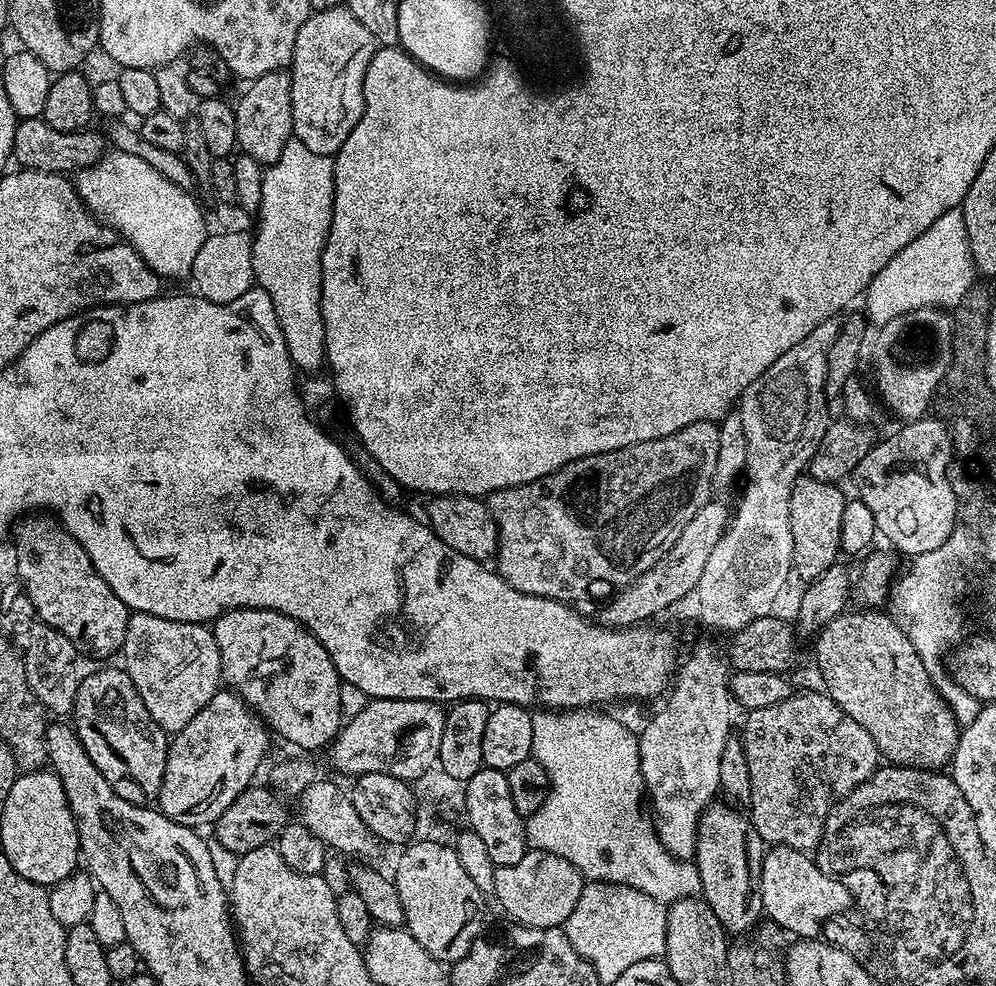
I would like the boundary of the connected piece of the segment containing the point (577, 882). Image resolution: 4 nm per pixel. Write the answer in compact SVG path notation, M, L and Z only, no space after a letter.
M529 850L522 862L514 866L502 866L494 874L496 900L504 903L509 921L523 924L525 928L559 928L573 914L585 879L570 861L549 852Z

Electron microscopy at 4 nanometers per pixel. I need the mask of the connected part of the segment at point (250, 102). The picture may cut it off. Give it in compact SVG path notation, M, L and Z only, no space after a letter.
M283 69L272 71L270 74L264 74L251 81L245 88L247 88L246 92L234 106L235 122L238 127L237 147L245 155L253 156L261 165L267 166L278 160L282 150L285 149L286 142L294 136L291 73Z

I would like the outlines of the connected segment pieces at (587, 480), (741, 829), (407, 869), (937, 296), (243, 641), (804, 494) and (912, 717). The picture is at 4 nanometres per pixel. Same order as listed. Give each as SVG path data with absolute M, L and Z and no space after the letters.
M717 421L694 422L674 434L666 434L666 438L654 438L650 442L638 442L634 446L622 450L610 450L602 454L578 458L574 462L562 466L557 472L546 474L534 482L526 482L522 486L503 488L497 492L488 493L486 503L500 531L500 546L494 557L494 564L500 577L510 586L514 586L514 590L522 590L522 594L534 594L542 598L565 602L577 602L576 600L584 600L587 596L608 598L617 590L633 584L642 574L646 574L646 570L650 570L650 566L654 566L654 562L658 562L658 558L662 558L668 553L670 546L674 546L674 542L678 542L678 538L682 538L682 530L686 530L686 522L690 522L690 518L694 518L698 500L688 496L688 492L693 492L696 496L703 494L704 460L714 462L718 458L719 433L720 426Z
M713 802L702 814L694 863L700 875L702 898L714 910L725 933L748 934L761 923L762 866L766 845L751 819L727 802Z
M417 839L409 843L403 849L400 861L396 864L396 876L394 883L398 890L398 898L402 898L402 910L404 911L404 924L408 932L435 960L451 966L457 960L465 960L477 947L476 939L484 928L484 896L474 886L474 881L462 870L462 862L458 862L458 854L455 847L447 843L439 844L434 841L422 841Z
M960 208L950 210L930 226L910 246L902 246L870 282L862 297L867 319L882 326L910 310L919 308L955 309L956 304L974 286L977 279L976 264L972 261L970 242L966 234L964 213Z
M235 608L223 612L211 625L220 651L222 680L231 691L242 697L273 733L300 748L331 745L342 727L340 714L340 671L318 638L294 618L261 608Z
M801 478L790 494L790 534L794 538L792 566L795 575L811 582L826 574L841 555L842 510L846 503L840 484L827 484L811 478Z
M845 610L838 618L834 618L815 637L816 664L820 667L820 676L824 679L823 691L828 697L878 746L881 757L889 765L901 768L926 768L944 770L952 763L952 755L960 741L962 725L952 713L952 708L936 691L934 682L918 654L914 650L914 642L897 626L895 619L884 610Z

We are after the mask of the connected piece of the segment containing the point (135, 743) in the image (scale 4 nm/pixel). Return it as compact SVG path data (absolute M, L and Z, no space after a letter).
M123 667L103 668L90 674L78 688L74 709L76 733L86 754L90 754L94 766L98 766L102 778L110 782L118 798L126 798L131 804L155 805L166 774L169 733L150 718L146 702L142 702Z

